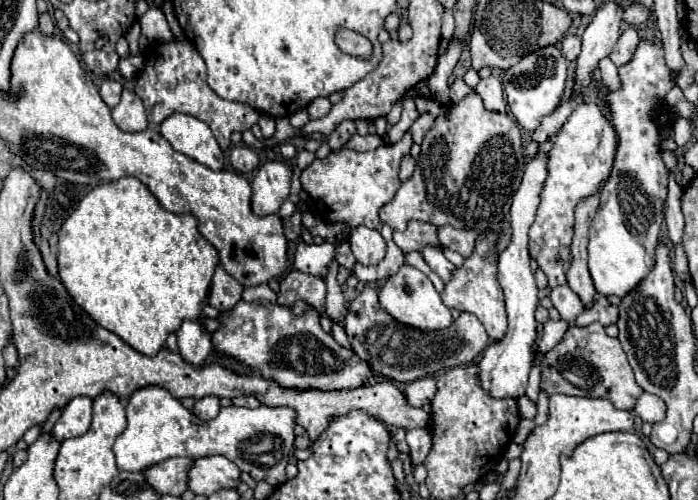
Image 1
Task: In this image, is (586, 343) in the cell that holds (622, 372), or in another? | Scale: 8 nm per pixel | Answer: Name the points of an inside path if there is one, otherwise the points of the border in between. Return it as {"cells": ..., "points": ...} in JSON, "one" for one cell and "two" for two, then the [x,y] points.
{"cells":"one","points":[[604,357]]}

